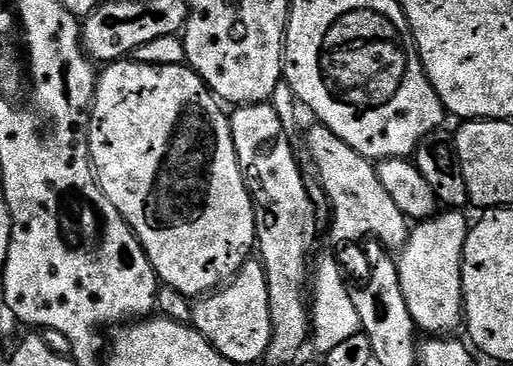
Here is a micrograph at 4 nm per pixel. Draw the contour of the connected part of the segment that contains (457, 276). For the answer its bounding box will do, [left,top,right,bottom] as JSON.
[398,210,470,334]

